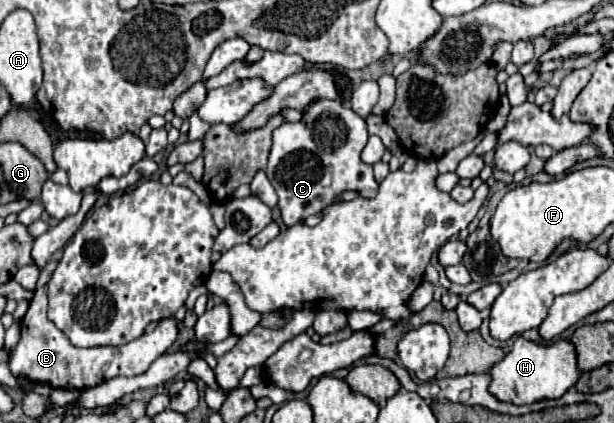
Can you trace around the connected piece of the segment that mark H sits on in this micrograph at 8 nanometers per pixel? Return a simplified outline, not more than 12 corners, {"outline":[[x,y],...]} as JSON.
{"outline":[[519,336],[491,368],[491,394],[533,404],[579,380],[569,340]]}

